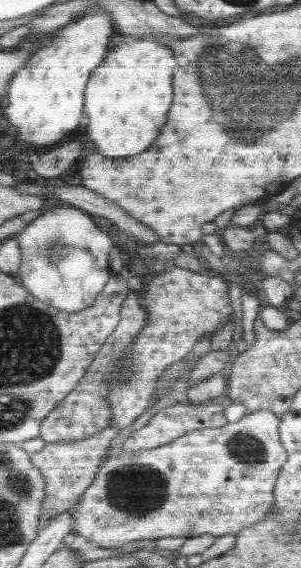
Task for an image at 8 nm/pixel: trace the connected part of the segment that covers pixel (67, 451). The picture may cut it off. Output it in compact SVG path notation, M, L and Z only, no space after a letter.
M110 426L84 440L46 443L41 451L31 455L34 466L41 470L46 481L45 500L41 510L43 528L51 518L79 502L81 494L92 484L93 478L99 470L99 465L107 454L110 441L116 438L118 433L118 430Z

